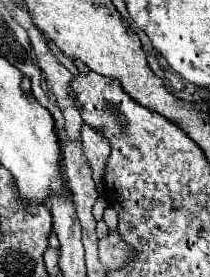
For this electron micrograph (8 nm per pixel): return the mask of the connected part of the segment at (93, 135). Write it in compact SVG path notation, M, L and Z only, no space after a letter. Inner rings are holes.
M82 124L82 132L80 132L80 142L82 142L82 152L86 156L86 160L90 162L94 180L98 182L98 186L102 184L102 176L104 176L104 162L110 154L110 142L104 138L104 134L96 132L94 128Z

